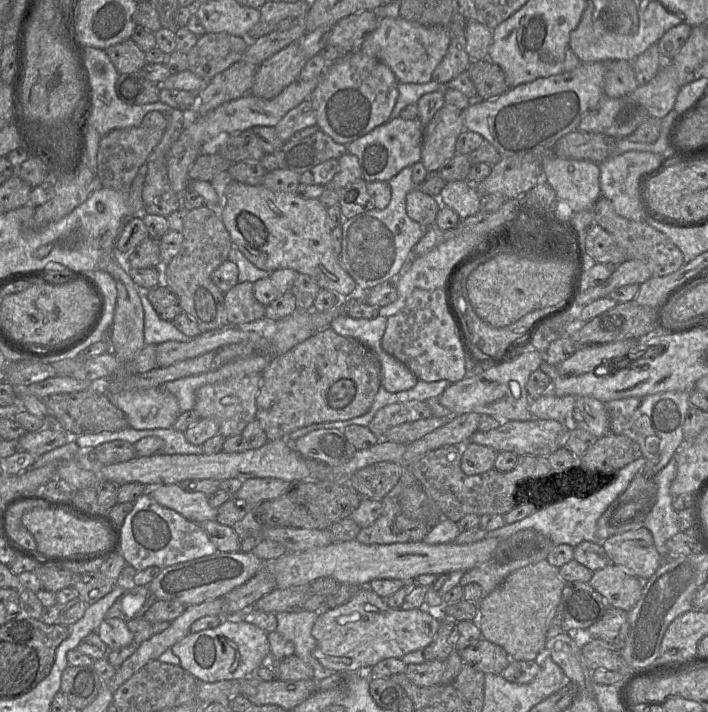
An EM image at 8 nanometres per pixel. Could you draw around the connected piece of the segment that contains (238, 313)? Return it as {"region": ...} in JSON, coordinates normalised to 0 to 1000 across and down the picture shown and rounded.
{"region":[[[335,397],[316,414],[323,455],[353,454],[374,445],[376,431],[359,416],[357,397]]]}

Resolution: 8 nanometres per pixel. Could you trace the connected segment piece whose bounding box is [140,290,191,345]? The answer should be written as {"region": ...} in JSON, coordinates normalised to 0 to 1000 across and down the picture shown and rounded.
{"region":[[[198,407],[198,423],[203,438],[205,483],[226,483],[234,479],[267,479],[270,475],[254,466],[242,451],[227,448],[215,431],[208,409]]]}

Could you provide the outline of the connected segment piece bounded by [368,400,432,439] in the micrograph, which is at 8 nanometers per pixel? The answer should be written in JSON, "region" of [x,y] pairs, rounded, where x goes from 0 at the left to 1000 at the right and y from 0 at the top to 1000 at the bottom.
{"region":[[[581,562],[556,566],[537,573],[520,597],[521,604],[535,617],[544,607],[561,597],[610,586],[602,565]]]}

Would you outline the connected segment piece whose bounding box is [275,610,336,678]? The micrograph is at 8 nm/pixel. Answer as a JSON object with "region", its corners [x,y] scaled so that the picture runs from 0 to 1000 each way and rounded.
{"region":[[[428,857],[411,861],[397,860],[388,864],[393,874],[390,886],[415,904],[415,920],[442,938],[445,952],[475,945],[473,942],[459,941],[442,921],[448,902],[439,886],[451,864],[449,860]]]}

